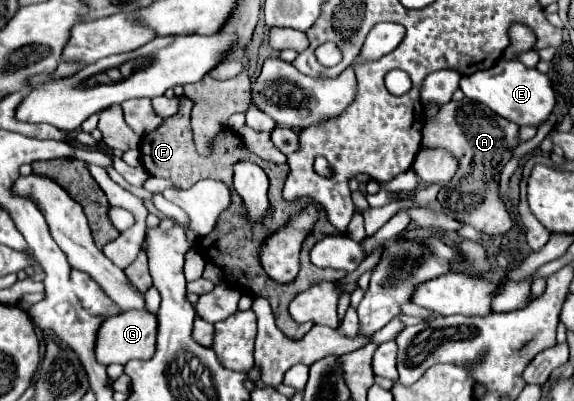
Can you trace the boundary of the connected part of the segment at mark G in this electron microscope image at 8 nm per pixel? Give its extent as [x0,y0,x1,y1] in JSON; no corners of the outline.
[96,311,156,365]

